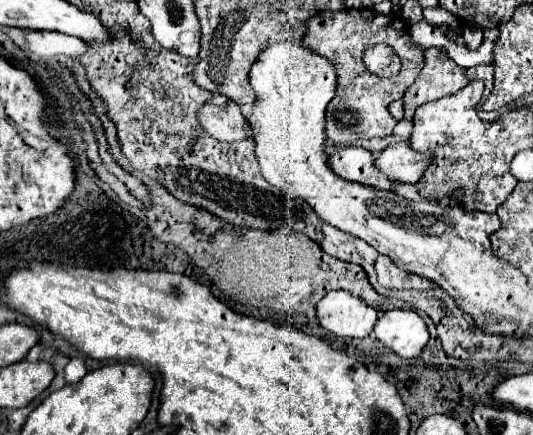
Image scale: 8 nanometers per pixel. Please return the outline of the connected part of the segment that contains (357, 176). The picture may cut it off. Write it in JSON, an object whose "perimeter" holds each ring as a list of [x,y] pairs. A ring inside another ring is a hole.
{"perimeter":[[[343,147],[337,153],[329,155],[329,165],[335,171],[335,175],[353,181],[353,183],[361,183],[367,187],[377,187],[381,191],[397,191],[401,183],[395,183],[391,179],[387,179],[387,175],[383,175],[373,161],[371,151],[363,149],[363,147]]]}

